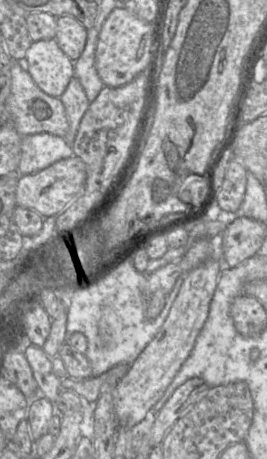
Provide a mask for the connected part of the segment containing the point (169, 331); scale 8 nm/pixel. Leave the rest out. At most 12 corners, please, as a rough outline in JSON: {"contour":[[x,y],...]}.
{"contour":[[221,260],[189,271],[114,392],[121,428],[164,395],[209,314]]}

